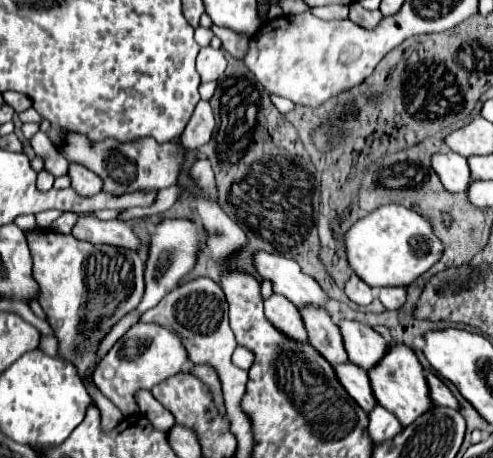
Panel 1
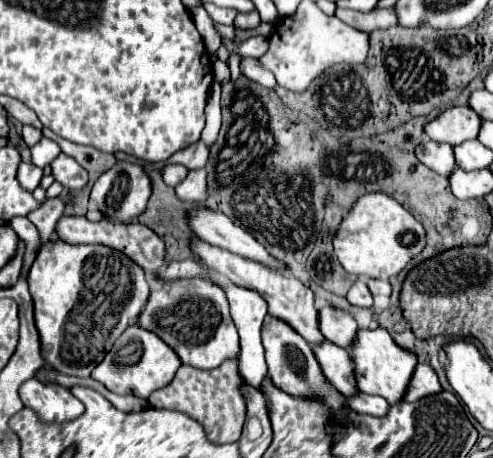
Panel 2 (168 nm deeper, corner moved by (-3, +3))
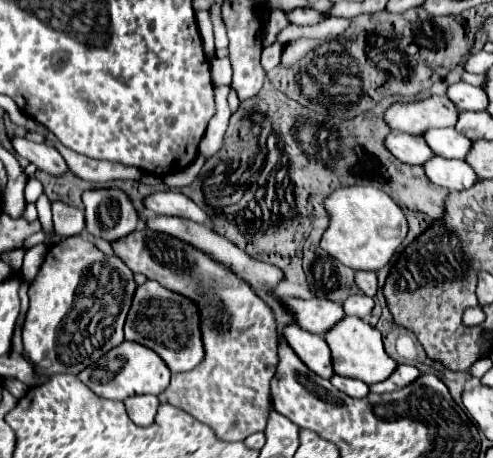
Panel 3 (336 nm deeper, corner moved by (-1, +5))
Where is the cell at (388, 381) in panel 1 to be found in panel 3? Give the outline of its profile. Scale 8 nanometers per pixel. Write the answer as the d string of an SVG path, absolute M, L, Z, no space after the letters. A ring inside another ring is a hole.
M346 315L338 325L334 325L326 333L326 343L330 345L330 351L332 351L334 371L342 377L354 377L364 381L366 385L374 385L388 379L390 373L394 373L394 369L398 367L398 363L392 357L388 357L388 353L384 351L380 331L358 317Z

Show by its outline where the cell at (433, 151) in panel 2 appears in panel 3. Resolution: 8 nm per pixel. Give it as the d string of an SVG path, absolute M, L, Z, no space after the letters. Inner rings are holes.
M390 133L386 137L386 147L394 157L410 165L424 165L434 155L434 151L426 145L424 137L408 133Z

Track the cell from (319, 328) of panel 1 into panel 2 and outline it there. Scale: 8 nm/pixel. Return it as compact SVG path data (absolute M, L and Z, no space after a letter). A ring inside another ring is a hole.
M192 237L192 239L190 239L190 251L192 251L194 255L198 255L200 261L202 261L208 269L212 269L212 271L216 271L216 273L228 277L234 285L246 287L246 289L252 289L252 291L258 291L258 293L264 297L264 301L268 303L268 313L270 313L272 317L276 317L276 319L288 323L296 333L304 335L304 339L306 339L310 345L316 345L316 343L322 343L322 341L324 341L324 337L320 335L320 329L316 327L314 293L312 293L306 285L302 285L294 275L286 275L286 273L282 273L282 271L278 271L278 269L272 269L272 267L268 267L268 265L262 265L262 263L258 263L258 261L252 261L252 259L242 257L242 255L230 253L230 251L226 251L226 249L214 247L214 245L210 245L210 243L198 239L198 237Z

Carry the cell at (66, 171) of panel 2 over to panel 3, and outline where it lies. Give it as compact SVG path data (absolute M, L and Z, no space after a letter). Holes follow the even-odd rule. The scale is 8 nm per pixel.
M14 137L12 145L14 145L14 149L20 157L28 159L30 163L34 163L44 173L50 173L50 175L58 177L58 175L64 175L64 173L70 171L66 161L62 159L62 155L54 147L48 147L44 143L38 145L38 143L32 143L24 137Z

